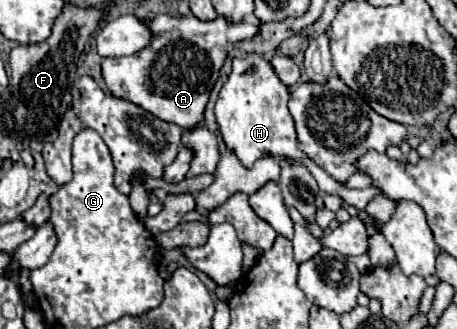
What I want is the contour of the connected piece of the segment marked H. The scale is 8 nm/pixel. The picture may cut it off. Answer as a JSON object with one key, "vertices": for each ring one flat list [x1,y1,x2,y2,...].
{"vertices":[[245,53,241,57,235,57,233,71,231,71,227,83,223,85,223,89,219,93,219,101,215,105,215,117,217,117,225,145,229,149,233,149,233,153,239,157,239,161,245,167,251,167,257,159,267,157,267,155,299,159,309,167,309,171,317,179,319,189,323,193,337,193,343,197,345,203,349,203,361,211,379,193,379,189,375,189,375,187,345,189,341,183,333,181,327,173,323,173,323,169,319,169,313,161,309,161,309,157,297,147,295,123,287,109,287,101,289,101,287,85,281,83,277,73,273,71,271,63,263,55]]}

